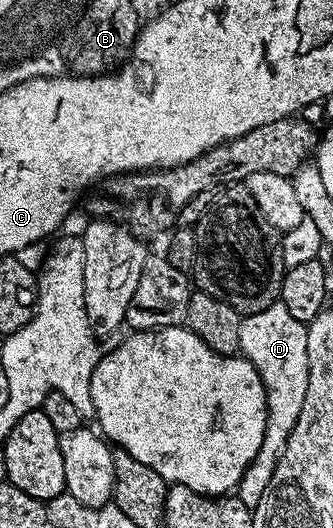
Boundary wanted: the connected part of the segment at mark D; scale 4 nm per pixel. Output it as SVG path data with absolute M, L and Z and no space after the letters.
M281 303L264 307L264 311L243 316L240 327L240 353L247 361L253 363L264 383L268 411L264 427L264 443L260 443L256 459L252 459L252 463L244 471L236 490L238 500L253 511L272 479L272 471L276 471L280 455L288 443L288 435L292 435L292 427L296 427L300 419L300 410L304 407L304 395L308 395L310 360L306 325L300 319L295 319L288 312L288 307L284 307Z

